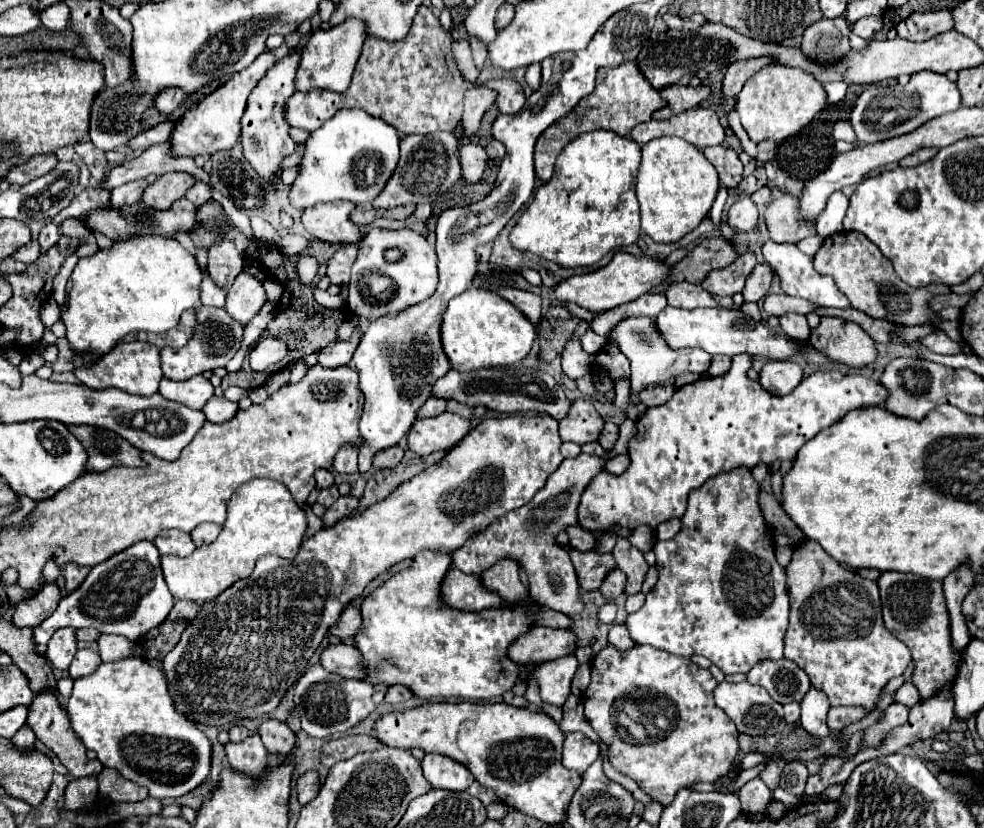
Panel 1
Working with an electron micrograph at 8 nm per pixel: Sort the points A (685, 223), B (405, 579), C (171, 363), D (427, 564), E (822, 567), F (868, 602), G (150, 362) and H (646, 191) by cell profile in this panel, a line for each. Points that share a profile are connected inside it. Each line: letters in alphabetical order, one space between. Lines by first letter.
A H
B D
C
E F
G

